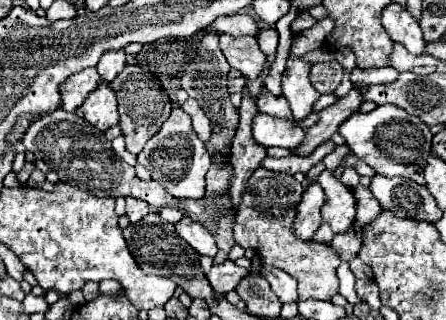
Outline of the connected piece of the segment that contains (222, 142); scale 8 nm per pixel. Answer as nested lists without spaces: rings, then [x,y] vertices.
[[[205,30],[197,48],[195,48],[195,56],[189,60],[183,76],[181,76],[181,88],[199,102],[199,106],[211,121],[213,128],[213,136],[207,144],[209,154],[219,152],[227,146],[227,140],[231,140],[235,136],[237,124],[239,124],[239,113],[230,100],[229,92],[227,92],[227,74],[229,74],[229,64],[219,48],[219,32],[209,32]]]

